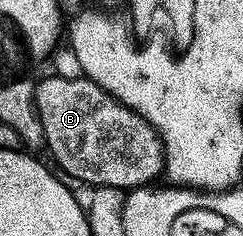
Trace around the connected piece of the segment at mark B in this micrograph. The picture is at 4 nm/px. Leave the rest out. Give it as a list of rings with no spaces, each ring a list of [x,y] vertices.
[[[55,73],[34,83],[34,100],[44,125],[48,151],[74,179],[95,187],[145,188],[166,166],[166,149],[158,130],[140,113],[125,107],[85,77],[68,80]]]

